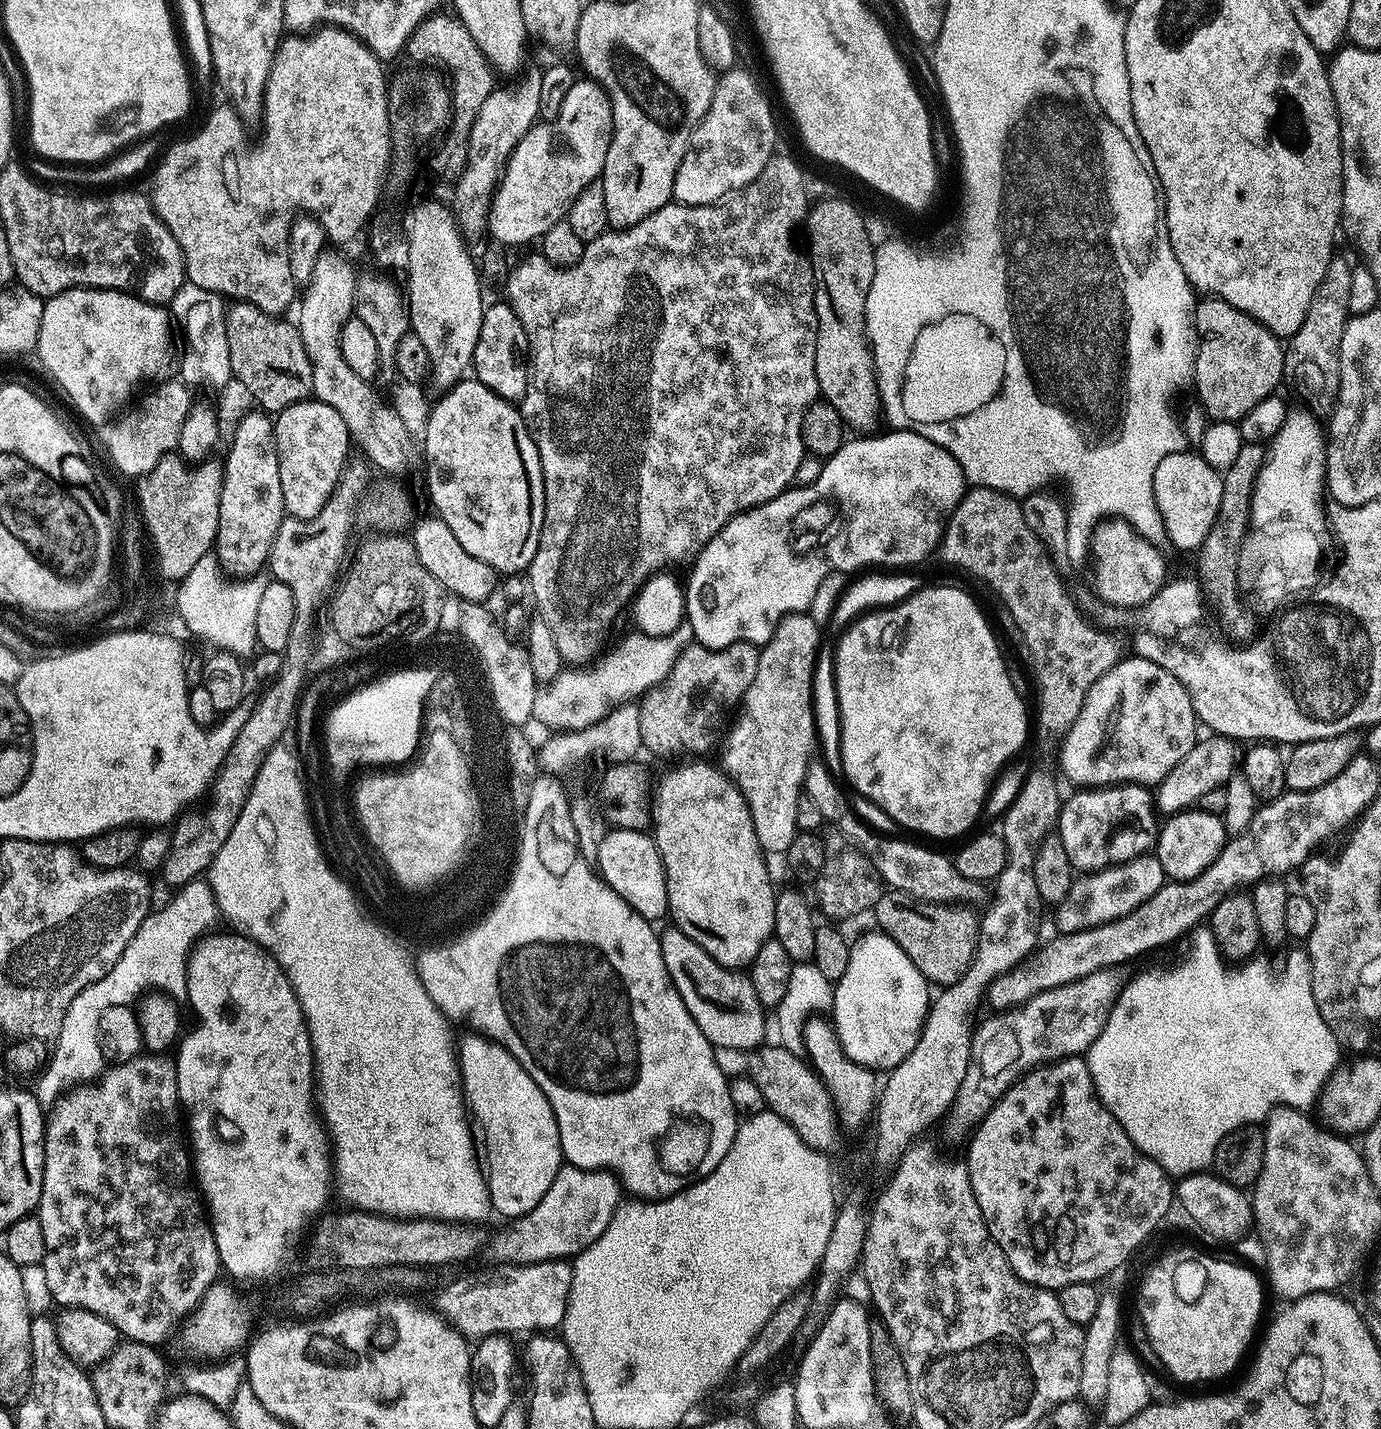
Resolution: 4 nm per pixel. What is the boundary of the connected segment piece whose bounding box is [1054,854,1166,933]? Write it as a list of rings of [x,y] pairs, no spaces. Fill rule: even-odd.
[[[1145,854],[1114,868],[1104,868],[1100,872],[1080,874],[1073,879],[1070,894],[1061,904],[1055,905],[1056,924],[1061,933],[1081,932],[1083,928],[1102,926],[1106,922],[1114,922],[1130,910],[1142,906],[1146,898],[1158,894],[1158,890],[1166,882],[1162,862],[1154,854]]]

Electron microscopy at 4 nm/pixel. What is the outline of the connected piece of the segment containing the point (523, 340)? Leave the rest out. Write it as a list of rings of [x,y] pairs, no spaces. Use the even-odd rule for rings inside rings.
[[[507,302],[489,303],[484,309],[482,330],[478,330],[478,346],[474,346],[471,371],[475,379],[481,380],[494,394],[509,402],[523,401],[528,389],[530,375],[530,353],[528,339],[518,314]]]

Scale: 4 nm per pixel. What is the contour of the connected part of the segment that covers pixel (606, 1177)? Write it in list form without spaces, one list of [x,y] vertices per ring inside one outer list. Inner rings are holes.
[[[561,1167],[554,1178],[550,1190],[525,1216],[518,1216],[507,1221],[505,1228],[500,1228],[492,1236],[492,1256],[497,1265],[502,1264],[537,1264],[547,1260],[575,1258],[579,1252],[586,1250],[610,1226],[614,1210],[622,1203],[622,1185],[607,1170],[589,1170],[586,1168]]]

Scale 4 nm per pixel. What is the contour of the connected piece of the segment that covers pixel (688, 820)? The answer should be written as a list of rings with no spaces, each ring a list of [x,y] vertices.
[[[684,762],[681,768],[666,773],[652,797],[651,827],[656,828],[656,848],[664,863],[668,916],[671,923],[680,928],[686,938],[694,938],[710,958],[727,968],[744,970],[764,943],[773,939],[777,889],[772,888],[772,876],[764,861],[766,853],[758,842],[746,798],[723,767],[700,763],[704,762]]]

